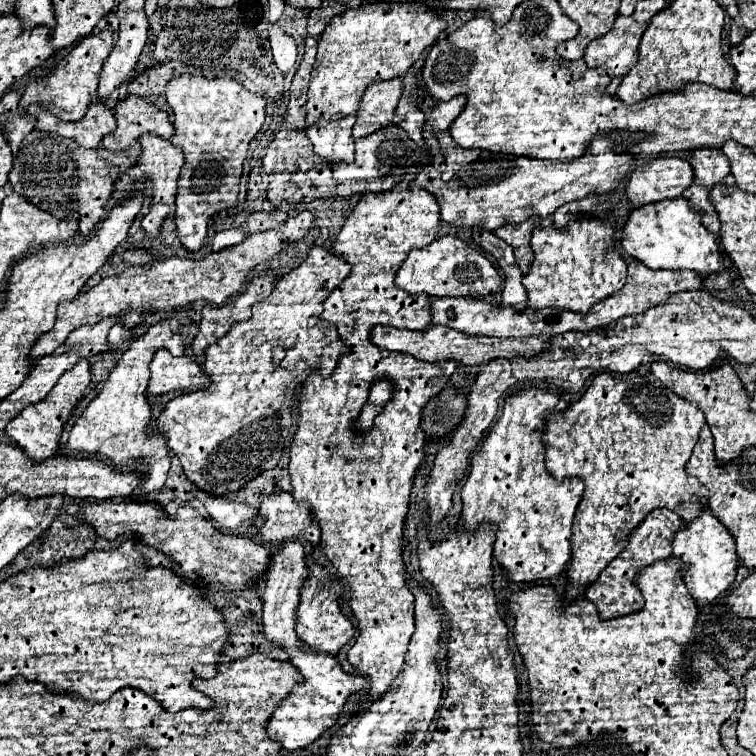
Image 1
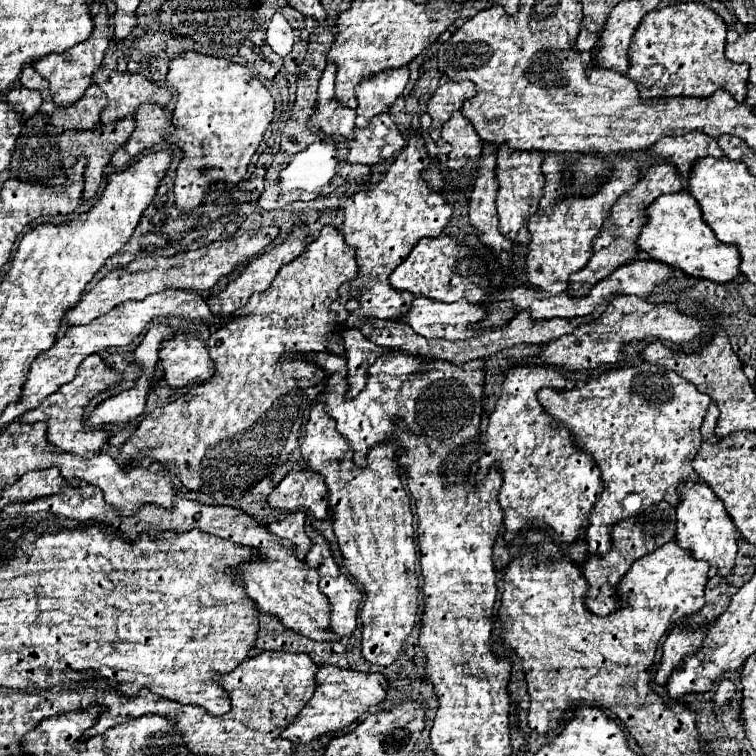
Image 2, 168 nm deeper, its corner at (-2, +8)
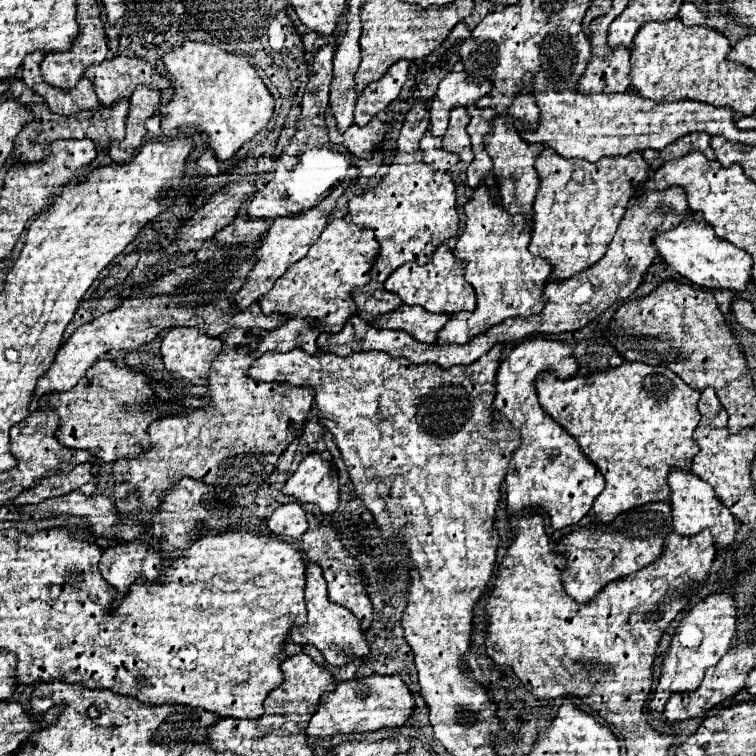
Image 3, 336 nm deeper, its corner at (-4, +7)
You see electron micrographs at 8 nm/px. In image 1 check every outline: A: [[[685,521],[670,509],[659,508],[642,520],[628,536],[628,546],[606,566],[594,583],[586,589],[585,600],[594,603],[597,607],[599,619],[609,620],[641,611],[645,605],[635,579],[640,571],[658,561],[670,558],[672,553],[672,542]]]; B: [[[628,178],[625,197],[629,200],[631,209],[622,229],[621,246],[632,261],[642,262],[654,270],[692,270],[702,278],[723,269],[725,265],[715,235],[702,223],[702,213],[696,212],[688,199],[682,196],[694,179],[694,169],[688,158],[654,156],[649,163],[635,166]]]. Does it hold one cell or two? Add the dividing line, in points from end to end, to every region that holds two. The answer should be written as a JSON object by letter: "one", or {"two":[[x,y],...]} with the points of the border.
{"A":"one","B":{"two":[[681,196],[663,198],[631,208]]}}

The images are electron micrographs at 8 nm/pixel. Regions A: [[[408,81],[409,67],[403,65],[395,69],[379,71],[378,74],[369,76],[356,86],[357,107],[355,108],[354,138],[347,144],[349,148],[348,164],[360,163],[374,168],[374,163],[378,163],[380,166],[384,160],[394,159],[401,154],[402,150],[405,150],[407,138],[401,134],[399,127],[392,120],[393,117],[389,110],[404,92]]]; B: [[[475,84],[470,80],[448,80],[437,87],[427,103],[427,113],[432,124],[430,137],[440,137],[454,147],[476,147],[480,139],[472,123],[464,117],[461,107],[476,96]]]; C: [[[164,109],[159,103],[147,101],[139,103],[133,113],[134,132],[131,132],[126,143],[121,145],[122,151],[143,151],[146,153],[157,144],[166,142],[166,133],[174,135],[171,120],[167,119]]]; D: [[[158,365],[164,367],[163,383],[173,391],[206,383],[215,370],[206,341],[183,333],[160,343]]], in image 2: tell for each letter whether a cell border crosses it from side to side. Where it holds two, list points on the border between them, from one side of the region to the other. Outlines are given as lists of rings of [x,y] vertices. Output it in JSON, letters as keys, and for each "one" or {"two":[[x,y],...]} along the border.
{"A":{"two":[[388,112],[379,112],[366,126],[355,127]]},"B":{"two":[[460,110],[457,110],[440,128],[440,136]]},"C":"one","D":"one"}

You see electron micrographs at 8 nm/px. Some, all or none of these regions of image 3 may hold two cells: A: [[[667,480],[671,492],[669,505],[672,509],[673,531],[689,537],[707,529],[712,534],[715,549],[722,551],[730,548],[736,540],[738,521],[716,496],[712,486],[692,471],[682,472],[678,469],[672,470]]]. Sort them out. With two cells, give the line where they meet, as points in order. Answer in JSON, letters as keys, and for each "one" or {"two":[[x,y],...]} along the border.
{"A":"one"}

